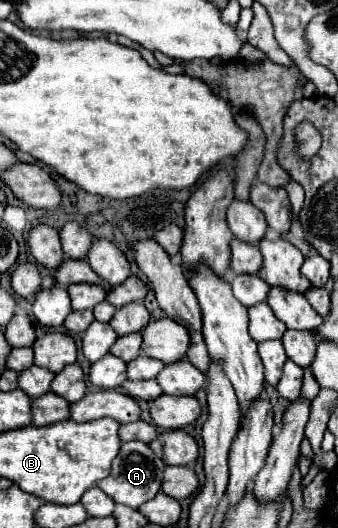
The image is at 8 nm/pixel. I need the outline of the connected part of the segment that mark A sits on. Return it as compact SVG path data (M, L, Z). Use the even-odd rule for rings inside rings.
M124 442L116 460L112 462L110 474L96 484L100 490L104 490L116 504L126 504L130 508L140 508L144 502L152 500L160 492L162 484L162 472L164 472L164 462L150 450L148 444L144 442Z

